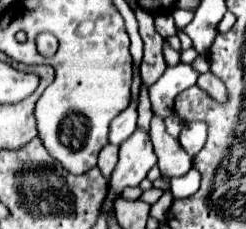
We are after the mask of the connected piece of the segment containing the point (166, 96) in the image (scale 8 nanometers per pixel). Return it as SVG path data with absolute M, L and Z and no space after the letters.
M179 63L175 67L167 67L163 77L149 87L149 99L151 99L153 113L163 119L169 117L173 113L171 105L173 105L175 95L181 89L195 85L197 77L199 77L199 73L191 65Z

